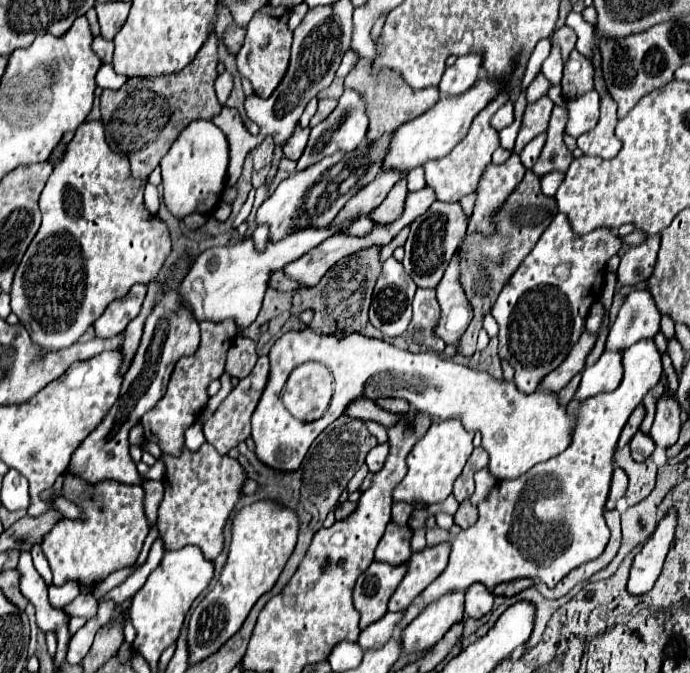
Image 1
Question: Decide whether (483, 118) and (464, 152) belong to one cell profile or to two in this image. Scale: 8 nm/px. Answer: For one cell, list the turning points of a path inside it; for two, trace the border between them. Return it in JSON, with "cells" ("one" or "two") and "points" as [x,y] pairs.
{"cells":"one","points":[[475,126]]}

